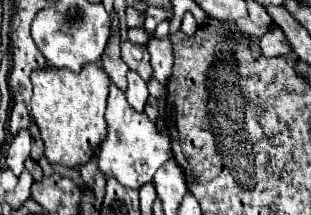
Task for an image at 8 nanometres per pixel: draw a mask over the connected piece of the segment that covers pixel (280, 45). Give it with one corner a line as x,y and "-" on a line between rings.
279,28
263,34
259,38
259,46
261,46
261,54
265,58
273,58
273,56
285,56
289,54
289,44
283,36
283,32

